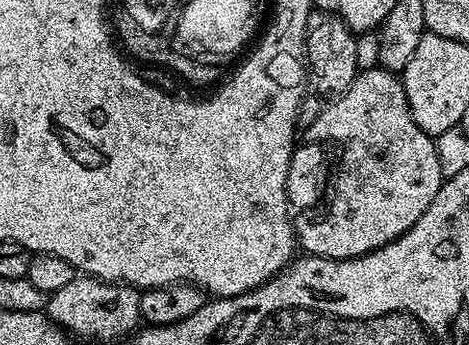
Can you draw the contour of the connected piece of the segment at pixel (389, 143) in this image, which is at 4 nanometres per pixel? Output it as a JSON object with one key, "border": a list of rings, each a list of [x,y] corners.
{"border":[[[375,66],[368,71],[360,71],[355,76],[353,85],[349,85],[349,89],[345,93],[341,93],[336,99],[330,100],[326,105],[328,107],[308,125],[306,138],[310,142],[322,145],[332,156],[335,154],[339,160],[333,163],[333,170],[330,172],[329,182],[322,200],[315,207],[300,210],[294,216],[295,242],[309,255],[329,257],[330,259],[352,259],[353,257],[361,257],[362,255],[369,254],[371,251],[381,249],[386,243],[392,243],[394,239],[405,234],[417,221],[417,217],[421,217],[421,213],[425,213],[425,209],[429,209],[429,205],[433,205],[444,178],[441,173],[441,161],[437,161],[437,149],[435,148],[434,138],[425,134],[421,129],[421,125],[417,125],[417,121],[413,121],[413,113],[409,109],[409,97],[405,97],[402,78],[396,72],[389,71],[386,67],[380,66]]]}

